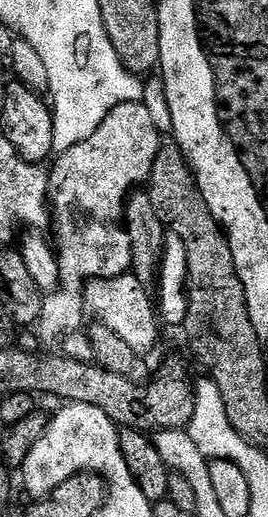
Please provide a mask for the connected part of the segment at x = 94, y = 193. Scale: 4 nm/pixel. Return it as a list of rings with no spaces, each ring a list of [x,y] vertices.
[[[142,101],[122,103],[109,113],[109,117],[105,117],[105,121],[101,121],[101,125],[97,125],[97,133],[93,133],[93,137],[73,145],[73,149],[62,152],[56,158],[59,160],[55,168],[49,171],[49,206],[53,212],[54,242],[57,244],[62,289],[50,292],[43,300],[43,312],[37,324],[41,342],[62,340],[64,336],[78,332],[84,326],[85,304],[80,292],[92,279],[108,279],[131,271],[130,241],[124,227],[124,207],[128,196],[150,180],[160,146],[161,134],[146,105]]]

